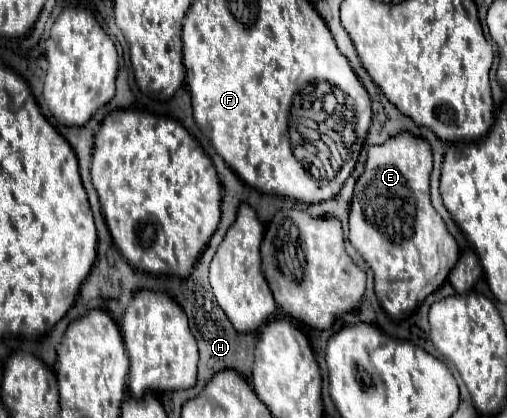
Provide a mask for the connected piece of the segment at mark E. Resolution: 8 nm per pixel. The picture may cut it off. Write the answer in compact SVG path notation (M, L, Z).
M400 133L400 137L392 137L392 141L368 147L368 161L364 173L356 181L350 203L348 239L362 255L366 265L374 271L376 297L394 321L410 317L416 307L446 281L448 273L458 261L458 245L430 203L430 171L432 149L428 141L410 133Z

